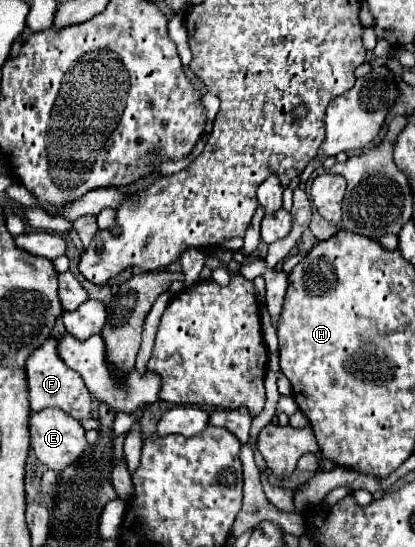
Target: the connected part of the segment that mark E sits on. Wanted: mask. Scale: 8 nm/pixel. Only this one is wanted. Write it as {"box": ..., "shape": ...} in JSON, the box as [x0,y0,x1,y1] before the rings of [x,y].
{"box":[28,407,88,471],"shape":[[[46,407],[38,413],[30,411],[28,429],[30,429],[30,447],[34,449],[36,457],[54,471],[66,469],[78,457],[82,457],[82,453],[88,449],[88,441],[84,437],[82,425],[78,421],[74,421],[70,415],[62,413],[62,409],[58,409],[58,407]]]}

